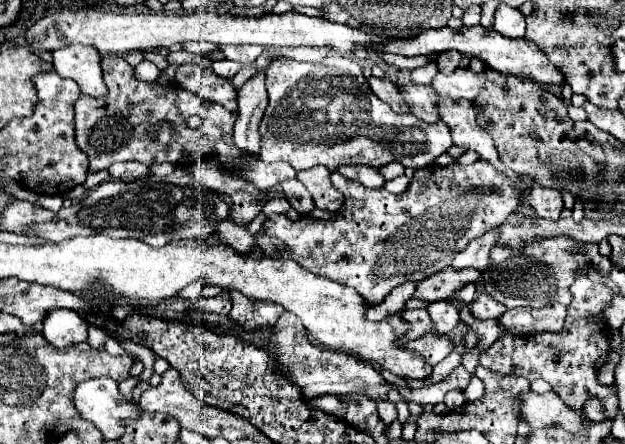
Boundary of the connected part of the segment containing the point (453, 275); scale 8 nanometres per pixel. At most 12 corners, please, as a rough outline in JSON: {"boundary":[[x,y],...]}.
{"boundary":[[443,268],[419,282],[413,298],[427,304],[445,300],[463,284],[475,282],[475,268]]}

